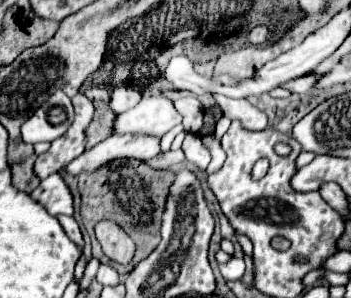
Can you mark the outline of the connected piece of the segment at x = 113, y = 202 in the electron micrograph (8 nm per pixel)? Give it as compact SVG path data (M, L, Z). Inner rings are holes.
M134 159L112 161L104 169L98 169L94 173L82 173L78 177L78 191L82 197L80 217L86 231L92 237L92 255L100 259L100 263L104 263L104 253L98 239L94 237L94 225L100 219L116 221L134 239L136 255L128 265L128 271L132 271L138 261L142 261L146 255L154 251L154 247L160 243L160 223L162 223L160 217L162 211L166 209L166 195L170 191L170 183L174 183L172 171L154 171L146 163Z

